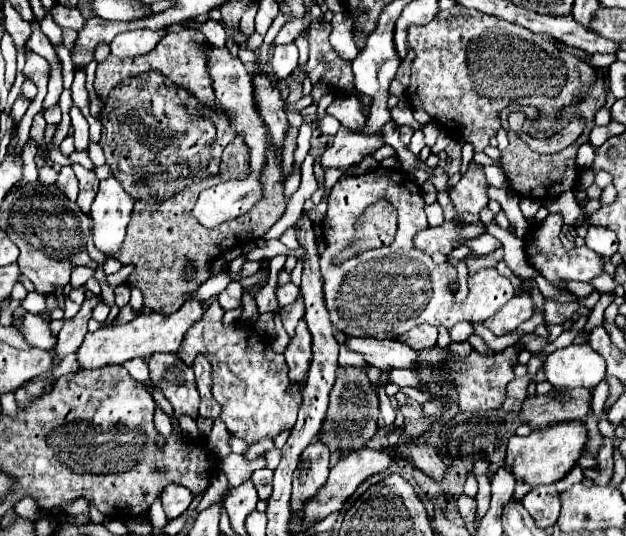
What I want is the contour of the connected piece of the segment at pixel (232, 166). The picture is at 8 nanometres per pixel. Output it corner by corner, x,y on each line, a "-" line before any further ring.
236,135
234,141
222,153
218,181
246,179
248,173
250,173
250,153
246,149
244,139
240,135

